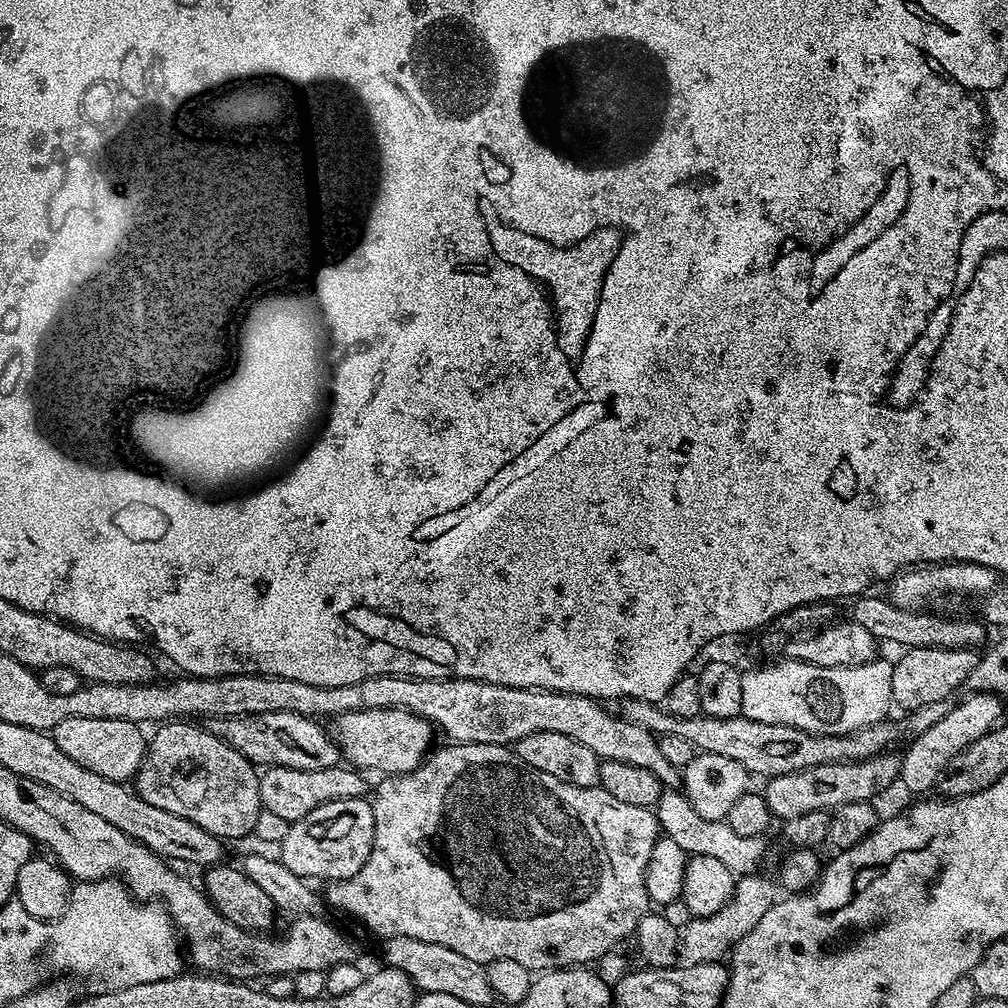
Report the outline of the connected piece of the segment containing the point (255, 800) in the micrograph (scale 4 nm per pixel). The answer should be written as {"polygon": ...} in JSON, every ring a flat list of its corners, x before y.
{"polygon":[[164,722,159,725,156,737,146,744,144,761,134,777,134,792,153,806,168,810,173,815,196,823,203,830,219,837,221,841,251,837,256,830,260,807,260,778,257,765,251,764,238,750,226,746,203,726,196,728,192,722]]}

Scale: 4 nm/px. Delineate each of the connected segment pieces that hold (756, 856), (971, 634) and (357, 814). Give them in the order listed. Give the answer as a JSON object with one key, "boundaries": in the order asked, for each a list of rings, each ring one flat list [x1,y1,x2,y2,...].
{"boundaries":[[[664,790,661,791,660,801,656,803,654,809,660,831,665,836,674,838,678,846,687,852,689,856,705,856,706,858,718,858,718,862,723,862,730,871,737,877,747,876,755,873,760,864,760,859,764,856,763,835,758,837,742,837,734,834,728,823,724,820,707,820,702,818,694,806,685,798,683,791]],[[861,594,851,601,851,619,858,626,870,630,878,642,889,640,892,644,901,644,901,649,909,648,945,648,946,650,976,650,984,640,985,625,979,619,939,620,930,610,911,610,900,608,891,599,873,594]],[[355,796,341,800,327,800,320,804,306,818,293,820,289,823,286,834,279,840,281,846,281,862,286,870,294,870,294,874,307,878,309,881,324,880,335,882,349,880,366,866,366,858,370,858,370,850,374,842,374,810,367,799]]]}

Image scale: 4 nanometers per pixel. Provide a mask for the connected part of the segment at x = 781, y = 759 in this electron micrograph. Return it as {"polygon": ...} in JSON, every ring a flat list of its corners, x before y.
{"polygon":[[956,696,942,698,942,702,933,702,927,706,918,706,918,710,904,712,897,720,885,718,856,730,845,736,819,736,806,730,798,730,794,726,781,724,767,724,754,722,743,714,734,718,710,718,703,714,694,718,678,718,664,711,660,704,651,704,641,700,626,700,622,704,624,719,634,722,634,726,642,726,647,732,665,736,666,734,679,734,687,738,690,746,694,746,697,753,722,754,726,758,734,758,753,777,764,776,771,778,782,774,794,774,798,770,806,770,810,766,833,764,843,760,865,760,880,756,883,752,893,751,896,743,907,742,918,738,925,730,930,730,958,703]]}

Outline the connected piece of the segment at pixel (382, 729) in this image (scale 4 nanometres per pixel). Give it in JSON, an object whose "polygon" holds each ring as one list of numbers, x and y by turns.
{"polygon":[[404,708,347,712,331,721,330,731,336,745,340,747,341,757,351,767,357,770,373,768,379,774,399,774,414,770,433,747,434,726]]}

